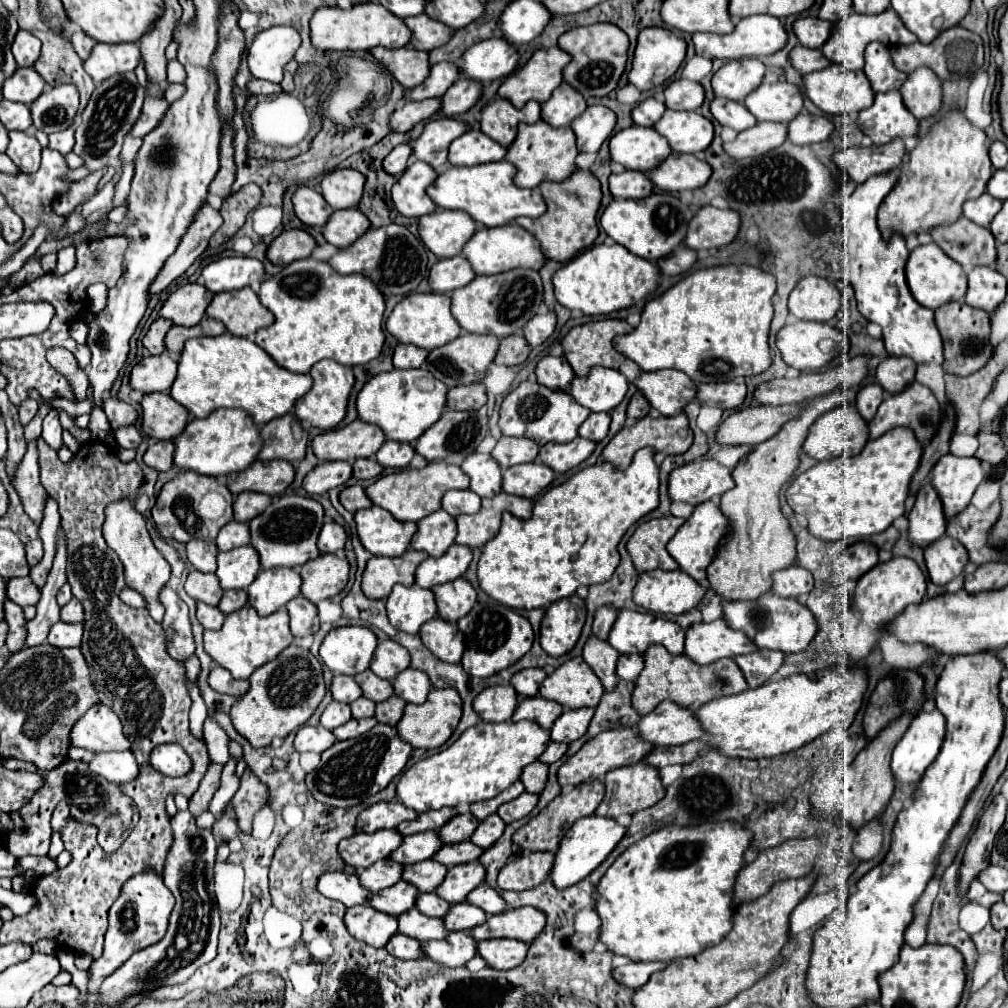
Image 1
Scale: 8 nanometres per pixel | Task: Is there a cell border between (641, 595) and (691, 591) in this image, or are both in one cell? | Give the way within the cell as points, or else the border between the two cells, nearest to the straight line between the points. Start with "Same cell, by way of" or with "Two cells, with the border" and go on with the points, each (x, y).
Same cell, by way of (659, 597)

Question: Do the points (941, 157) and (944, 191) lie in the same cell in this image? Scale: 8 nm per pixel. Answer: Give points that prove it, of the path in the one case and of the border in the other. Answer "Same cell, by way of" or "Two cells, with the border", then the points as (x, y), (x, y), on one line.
Same cell, by way of (942, 174)

